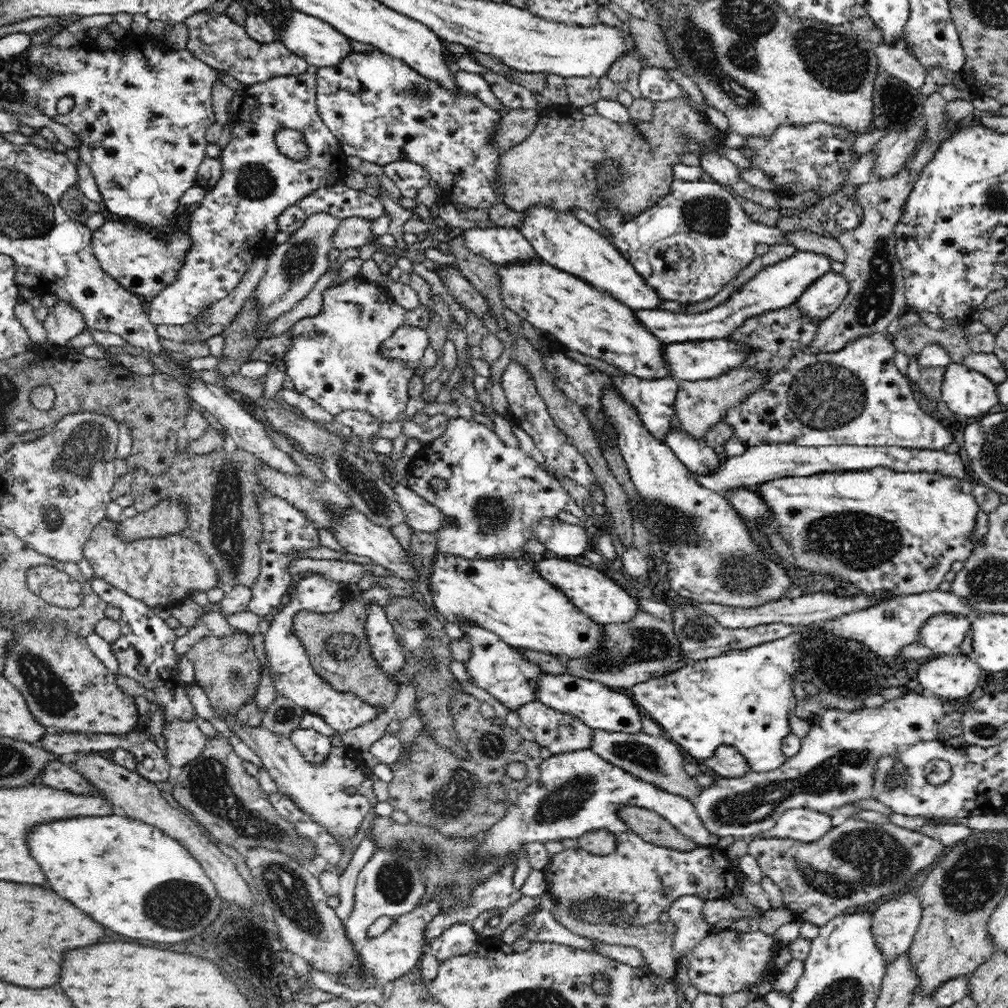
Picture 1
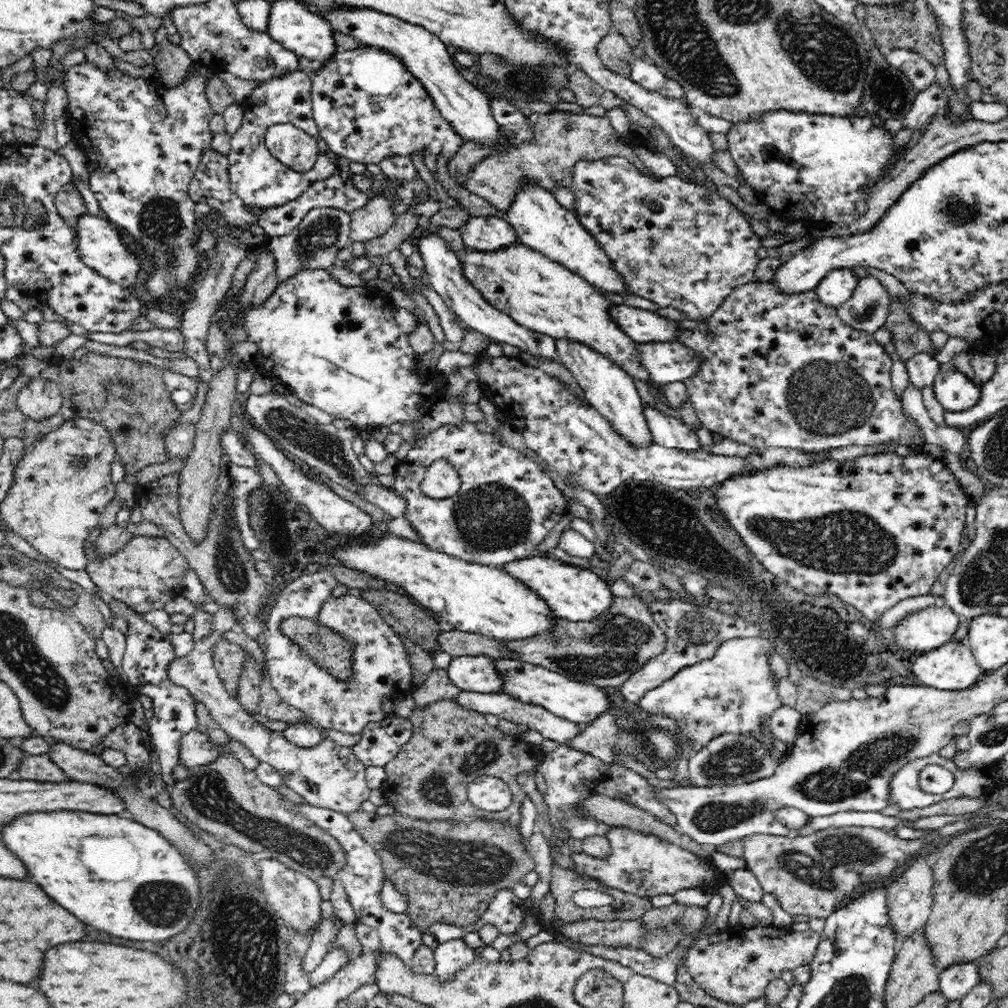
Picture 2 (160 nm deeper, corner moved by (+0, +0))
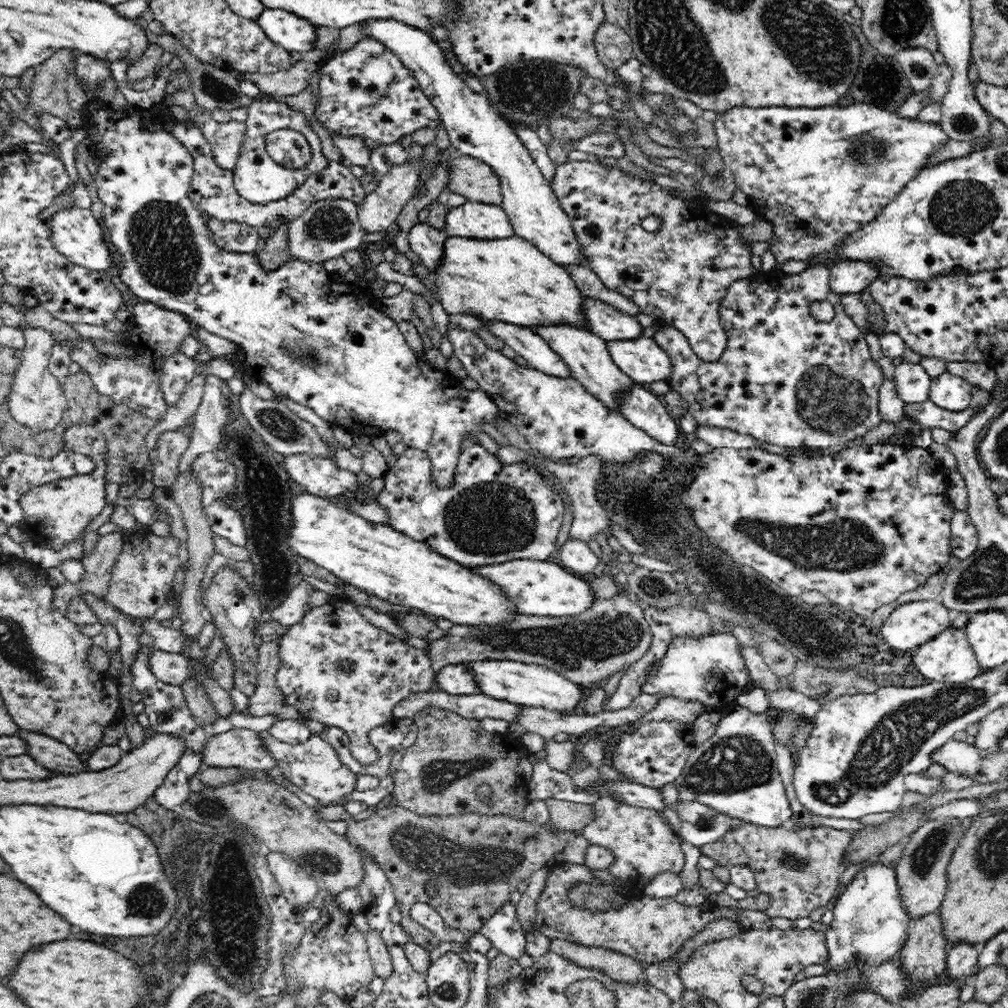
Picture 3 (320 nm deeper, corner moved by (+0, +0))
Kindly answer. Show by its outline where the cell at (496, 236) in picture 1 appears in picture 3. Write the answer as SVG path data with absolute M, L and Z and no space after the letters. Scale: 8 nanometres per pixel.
M466 201L460 206L450 207L446 213L443 231L449 236L464 239L498 240L515 235L513 226L501 205Z

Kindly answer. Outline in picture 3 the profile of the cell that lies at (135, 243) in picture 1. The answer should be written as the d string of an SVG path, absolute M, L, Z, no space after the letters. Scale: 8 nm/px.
M68 207L56 212L49 220L52 225L52 241L58 252L61 252L70 262L80 265L91 271L108 270L114 266L112 252L104 242L102 228L98 226L96 218L90 209Z

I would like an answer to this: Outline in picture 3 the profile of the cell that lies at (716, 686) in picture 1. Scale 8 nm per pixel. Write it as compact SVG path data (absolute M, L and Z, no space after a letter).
M718 633L703 637L674 637L668 646L668 654L651 667L649 677L641 686L642 692L665 694L685 702L702 703L705 712L727 714L736 710L736 696L748 694L752 684L744 660L740 656L738 639L733 633Z

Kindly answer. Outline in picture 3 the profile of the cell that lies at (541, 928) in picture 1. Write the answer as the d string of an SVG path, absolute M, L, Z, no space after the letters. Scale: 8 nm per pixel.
M673 957L662 962L644 964L646 980L662 993L666 993L673 1003L681 1003L685 987L678 973L678 966L673 962Z

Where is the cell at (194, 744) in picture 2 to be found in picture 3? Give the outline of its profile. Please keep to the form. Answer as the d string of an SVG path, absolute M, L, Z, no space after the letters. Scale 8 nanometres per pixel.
M246 728L209 734L201 749L201 758L210 767L236 767L247 771L275 770L277 767L258 735Z

